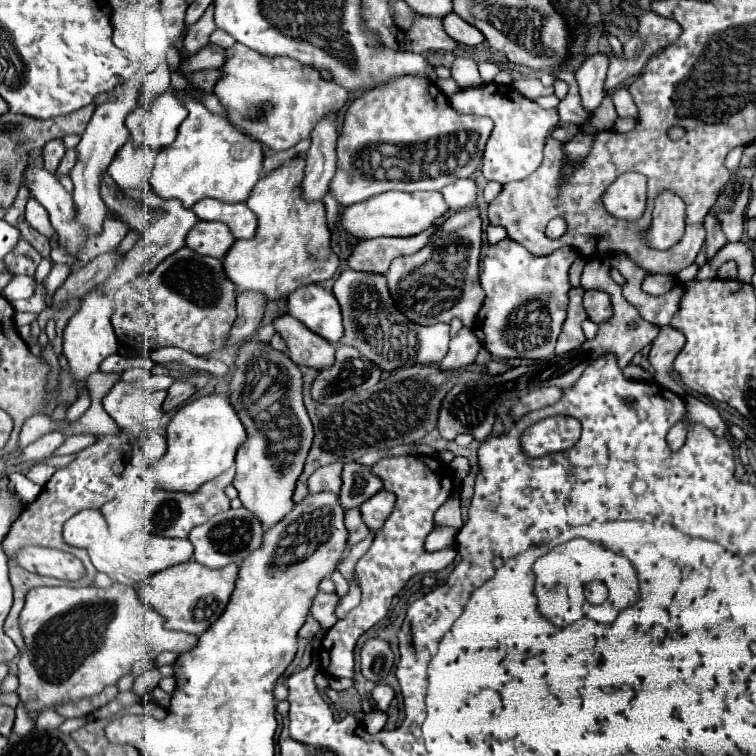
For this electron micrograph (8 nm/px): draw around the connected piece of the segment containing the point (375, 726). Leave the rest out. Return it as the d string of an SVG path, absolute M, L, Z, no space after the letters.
M372 710L364 716L364 728L370 732L370 734L376 734L382 730L382 726L386 724L386 712L382 710Z

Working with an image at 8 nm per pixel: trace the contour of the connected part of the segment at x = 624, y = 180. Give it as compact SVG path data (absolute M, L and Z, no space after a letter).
M634 172L616 178L602 194L604 208L620 220L638 220L646 210L646 178Z

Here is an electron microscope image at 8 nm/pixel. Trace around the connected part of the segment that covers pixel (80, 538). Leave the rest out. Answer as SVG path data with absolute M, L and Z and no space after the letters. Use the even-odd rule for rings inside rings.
M82 510L64 524L66 544L78 548L88 548L104 534L108 534L108 526L100 510Z

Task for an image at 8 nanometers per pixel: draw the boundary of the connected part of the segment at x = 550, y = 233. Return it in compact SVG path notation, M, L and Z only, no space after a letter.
M562 218L552 219L546 228L546 235L551 239L556 239L562 236L567 230L567 224Z

